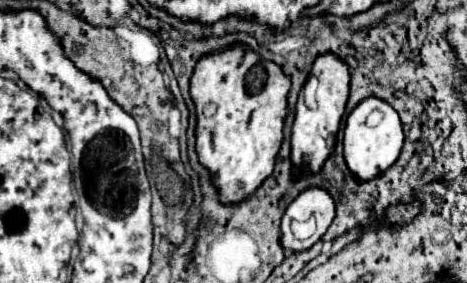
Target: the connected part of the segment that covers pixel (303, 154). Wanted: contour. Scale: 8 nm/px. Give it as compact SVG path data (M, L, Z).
M335 53L319 55L311 67L311 73L319 79L319 89L317 89L319 107L309 109L303 103L303 93L299 93L293 135L291 135L291 159L295 159L295 163L305 163L307 171L319 171L323 161L329 157L331 141L335 139L335 135L339 131L339 123L345 113L345 105L347 105L347 97L349 97L349 79L351 77L349 77L347 63Z

